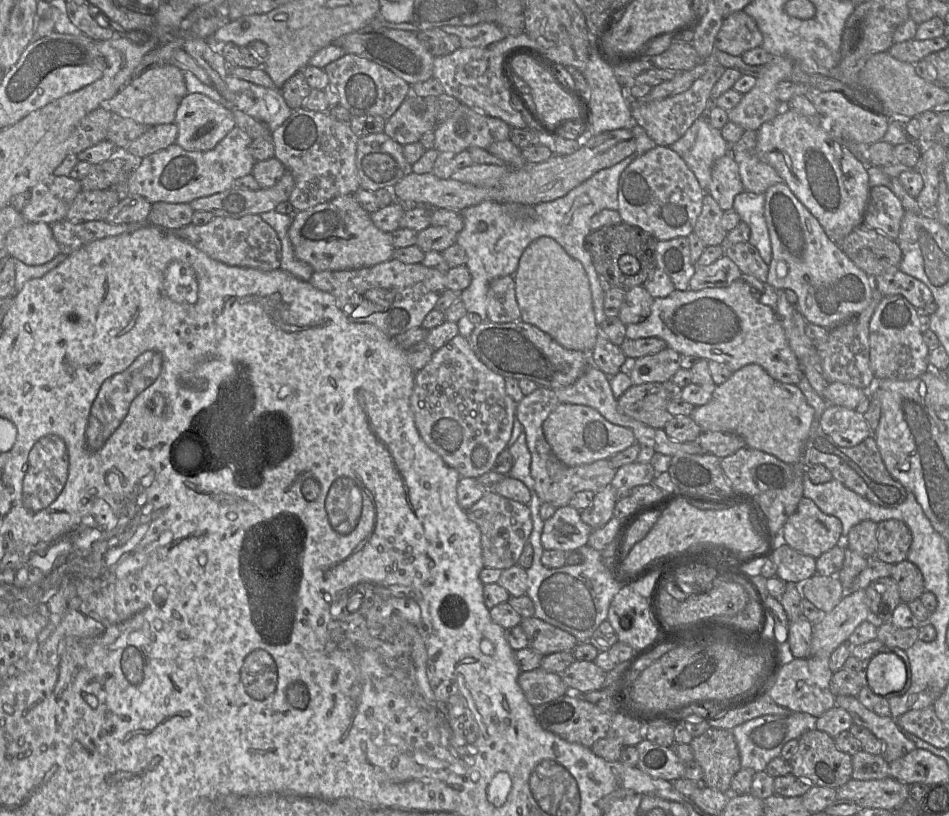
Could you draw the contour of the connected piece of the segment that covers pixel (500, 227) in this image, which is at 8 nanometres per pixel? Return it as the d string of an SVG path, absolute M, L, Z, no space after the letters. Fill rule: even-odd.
M633 153L614 166L599 170L565 196L553 201L535 205L483 201L462 210L460 213L464 227L457 234L456 243L466 252L465 265L471 274L471 283L460 296L467 312L478 314L483 322L490 322L487 314L487 291L491 282L499 277L513 276L527 246L537 238L547 236L582 264L589 280L595 321L599 326L606 319L605 292L600 287L599 275L591 255L585 248L585 238L592 231L590 220L595 214L604 209L618 210L619 177L636 157L637 154ZM480 222L487 224L486 231L478 231Z

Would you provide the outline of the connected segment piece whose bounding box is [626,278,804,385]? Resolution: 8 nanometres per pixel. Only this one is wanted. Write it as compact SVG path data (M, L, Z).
M742 278L726 287L705 288L697 291L675 289L667 297L654 298L650 315L643 322L628 324L626 337L629 339L657 337L664 340L667 347L680 355L713 360L725 364L732 372L747 364L758 364L773 379L786 384L797 385L804 376L801 365L788 344L776 311L762 304L751 293L750 285Z

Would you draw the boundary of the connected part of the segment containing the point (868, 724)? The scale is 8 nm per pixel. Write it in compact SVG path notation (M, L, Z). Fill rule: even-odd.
M838 695L835 706L845 709L855 724L870 730L884 744L882 756L888 763L899 759L917 746L891 716L880 716L861 704L857 697Z

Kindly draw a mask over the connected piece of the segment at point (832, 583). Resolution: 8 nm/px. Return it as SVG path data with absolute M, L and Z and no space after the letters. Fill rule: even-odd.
M815 573L810 578L796 583L801 598L808 599L823 613L833 610L845 594L841 581L837 576L821 576Z

